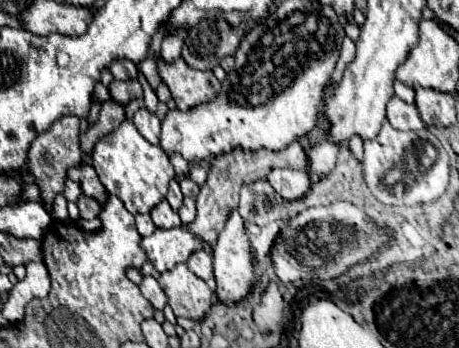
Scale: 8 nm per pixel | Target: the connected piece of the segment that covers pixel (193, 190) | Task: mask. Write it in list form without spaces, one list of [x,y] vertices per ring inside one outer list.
[[[181,178],[179,180],[179,186],[181,186],[181,192],[183,192],[183,196],[189,196],[189,198],[197,198],[197,194],[199,194],[199,186],[191,180],[191,178]]]

